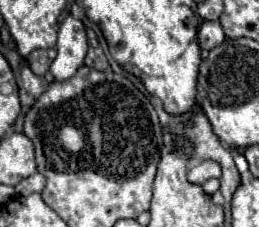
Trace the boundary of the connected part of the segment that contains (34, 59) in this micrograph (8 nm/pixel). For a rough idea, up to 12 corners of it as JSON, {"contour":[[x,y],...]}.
{"contour":[[35,49],[27,63],[33,73],[45,75],[57,51]]}

